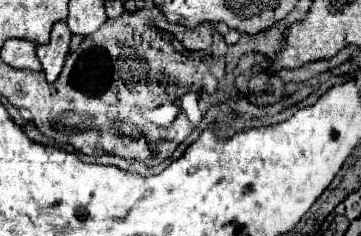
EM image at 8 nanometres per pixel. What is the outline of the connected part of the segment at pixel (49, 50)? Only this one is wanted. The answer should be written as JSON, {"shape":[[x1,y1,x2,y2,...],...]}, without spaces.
{"shape":[[58,21,52,27,50,43,36,47,36,55,38,55,40,63,42,63,46,79,50,83,56,81,56,77,60,75,60,71,64,67,66,55,70,51,70,39,72,39,72,33,68,29,68,23,66,21]]}

